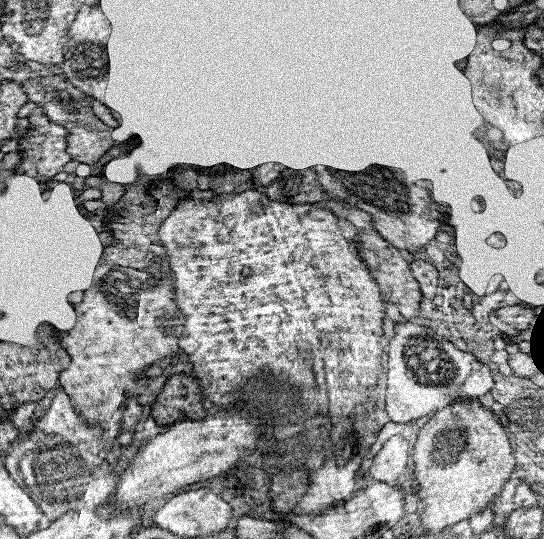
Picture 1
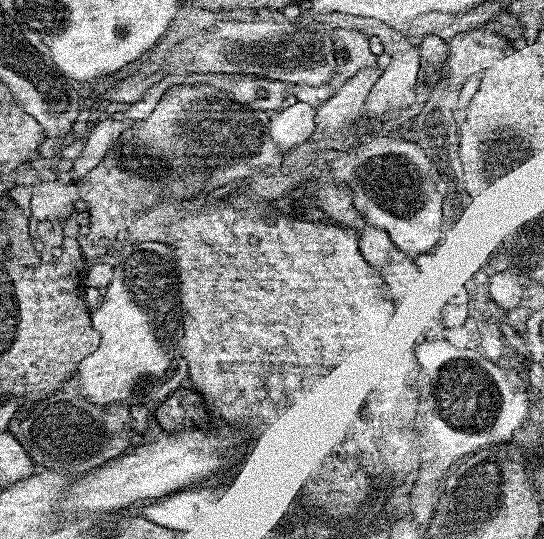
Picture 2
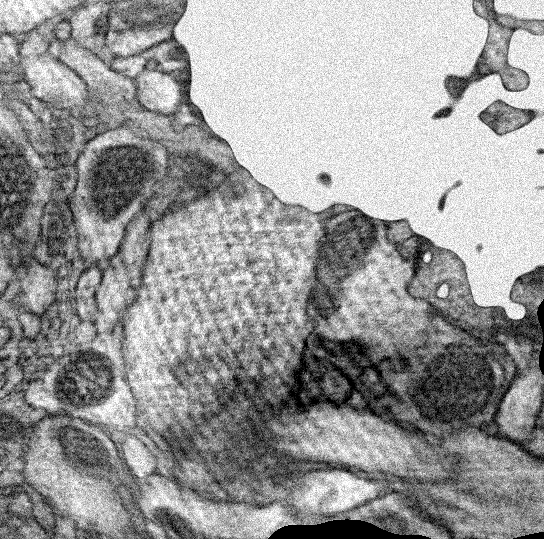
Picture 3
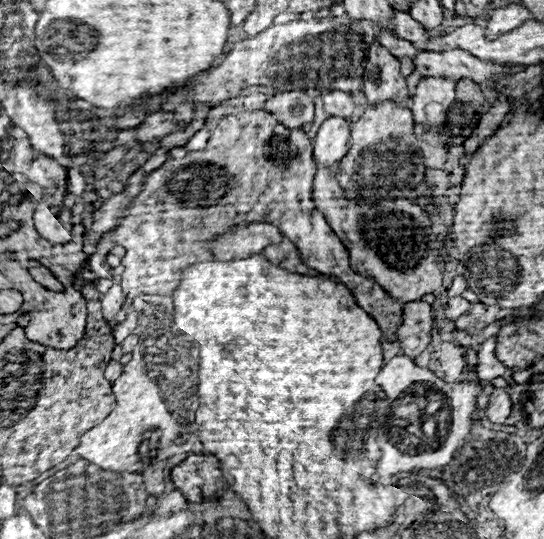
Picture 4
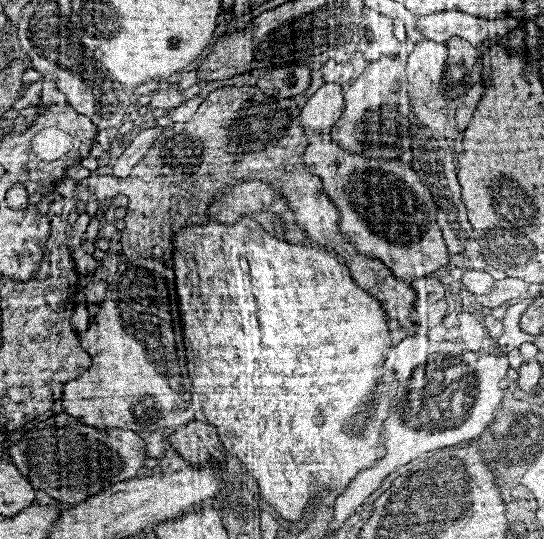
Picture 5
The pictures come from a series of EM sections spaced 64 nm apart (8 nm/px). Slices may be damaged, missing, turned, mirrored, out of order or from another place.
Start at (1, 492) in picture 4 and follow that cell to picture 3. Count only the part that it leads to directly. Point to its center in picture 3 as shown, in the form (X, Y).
(516, 348)

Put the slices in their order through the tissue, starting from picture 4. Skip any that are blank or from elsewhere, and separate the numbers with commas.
4, 5, 2, 3, 1

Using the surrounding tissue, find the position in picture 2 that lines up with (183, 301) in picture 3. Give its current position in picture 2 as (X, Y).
(321, 310)

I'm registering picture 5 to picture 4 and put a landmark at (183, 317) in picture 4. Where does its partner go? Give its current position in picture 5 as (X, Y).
(193, 296)

